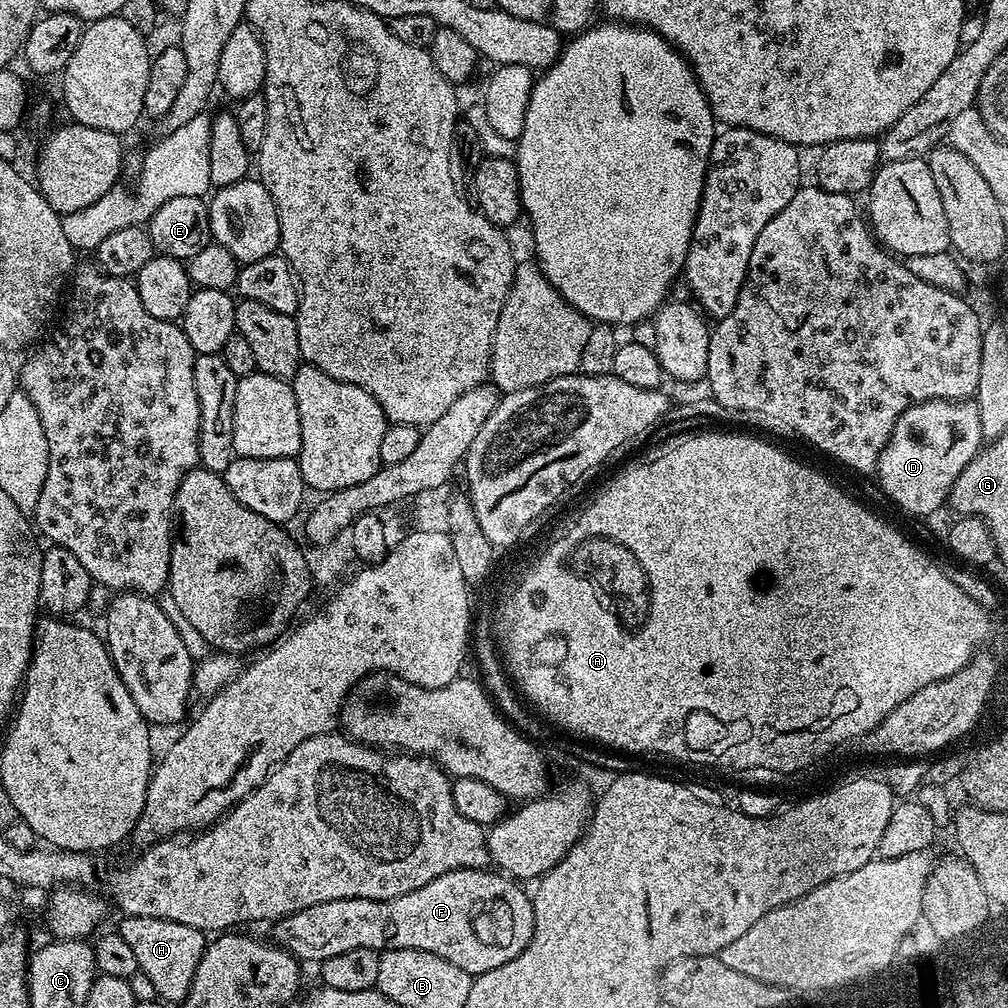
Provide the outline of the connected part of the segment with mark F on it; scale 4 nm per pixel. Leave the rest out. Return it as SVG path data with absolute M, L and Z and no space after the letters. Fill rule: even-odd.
M459 868L398 898L338 898L334 902L318 902L318 906L306 906L306 910L298 910L292 916L283 916L281 920L275 921L271 925L271 939L301 962L319 962L334 958L334 954L359 948L369 948L378 953L422 950L426 954L438 954L438 958L446 958L446 962L454 962L454 966L466 970L475 978L518 958L534 934L532 897L519 887L523 888L515 879L496 870Z

